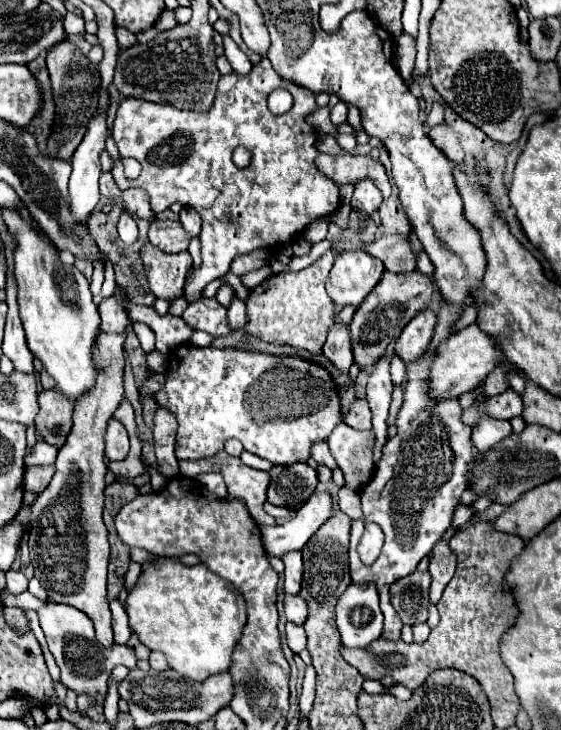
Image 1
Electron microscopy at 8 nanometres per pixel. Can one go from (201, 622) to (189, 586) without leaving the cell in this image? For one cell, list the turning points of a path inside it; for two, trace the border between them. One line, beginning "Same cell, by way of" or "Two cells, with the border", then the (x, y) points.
Same cell, by way of (198, 620)

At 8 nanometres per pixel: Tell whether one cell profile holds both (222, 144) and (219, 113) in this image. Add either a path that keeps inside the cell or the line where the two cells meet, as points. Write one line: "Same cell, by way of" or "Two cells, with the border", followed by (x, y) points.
Same cell, by way of (214, 142)

